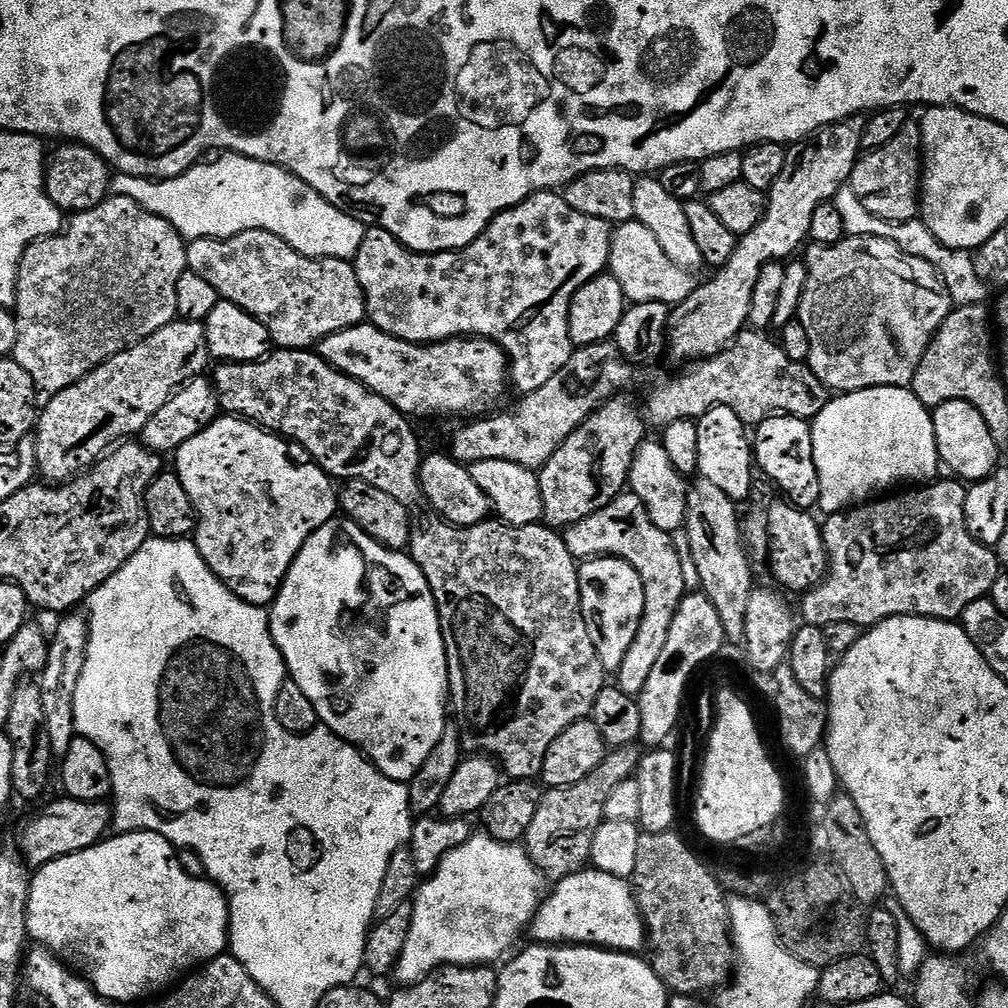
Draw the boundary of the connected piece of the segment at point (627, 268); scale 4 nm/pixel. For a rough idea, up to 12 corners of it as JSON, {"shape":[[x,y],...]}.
{"shape":[[635,218],[613,231],[608,268],[632,304],[675,306],[693,273]]}

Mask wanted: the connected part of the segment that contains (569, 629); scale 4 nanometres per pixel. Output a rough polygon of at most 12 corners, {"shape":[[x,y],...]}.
{"shape":[[412,516],[461,749],[535,781],[606,687],[543,522]]}

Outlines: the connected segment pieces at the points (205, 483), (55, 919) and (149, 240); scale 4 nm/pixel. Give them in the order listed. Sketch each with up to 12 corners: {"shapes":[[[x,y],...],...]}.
{"shapes":[[[231,414],[176,449],[194,543],[267,609],[333,477]],[[162,834],[35,869],[29,937],[113,1005],[229,951]],[[112,194],[24,251],[51,398],[177,319],[188,244]]]}

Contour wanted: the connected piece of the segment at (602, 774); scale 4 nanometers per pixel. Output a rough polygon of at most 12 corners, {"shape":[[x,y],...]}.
{"shape":[[639,743],[574,786],[548,788],[522,847],[549,881],[584,871],[606,798]]}

